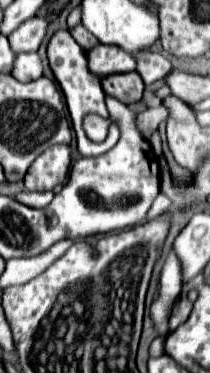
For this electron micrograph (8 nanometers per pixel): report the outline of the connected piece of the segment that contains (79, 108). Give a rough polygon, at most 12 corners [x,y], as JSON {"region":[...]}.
{"region":[[68,30],[48,42],[48,62],[62,88],[82,156],[108,152],[120,130],[92,142],[86,114],[108,118],[100,78]]}

